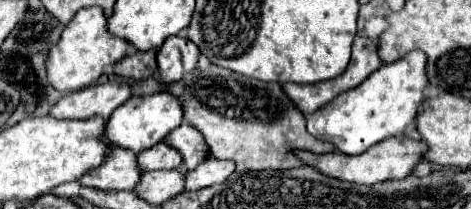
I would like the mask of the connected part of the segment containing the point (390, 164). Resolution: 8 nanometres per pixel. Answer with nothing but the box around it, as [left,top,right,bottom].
[294,137,426,185]

